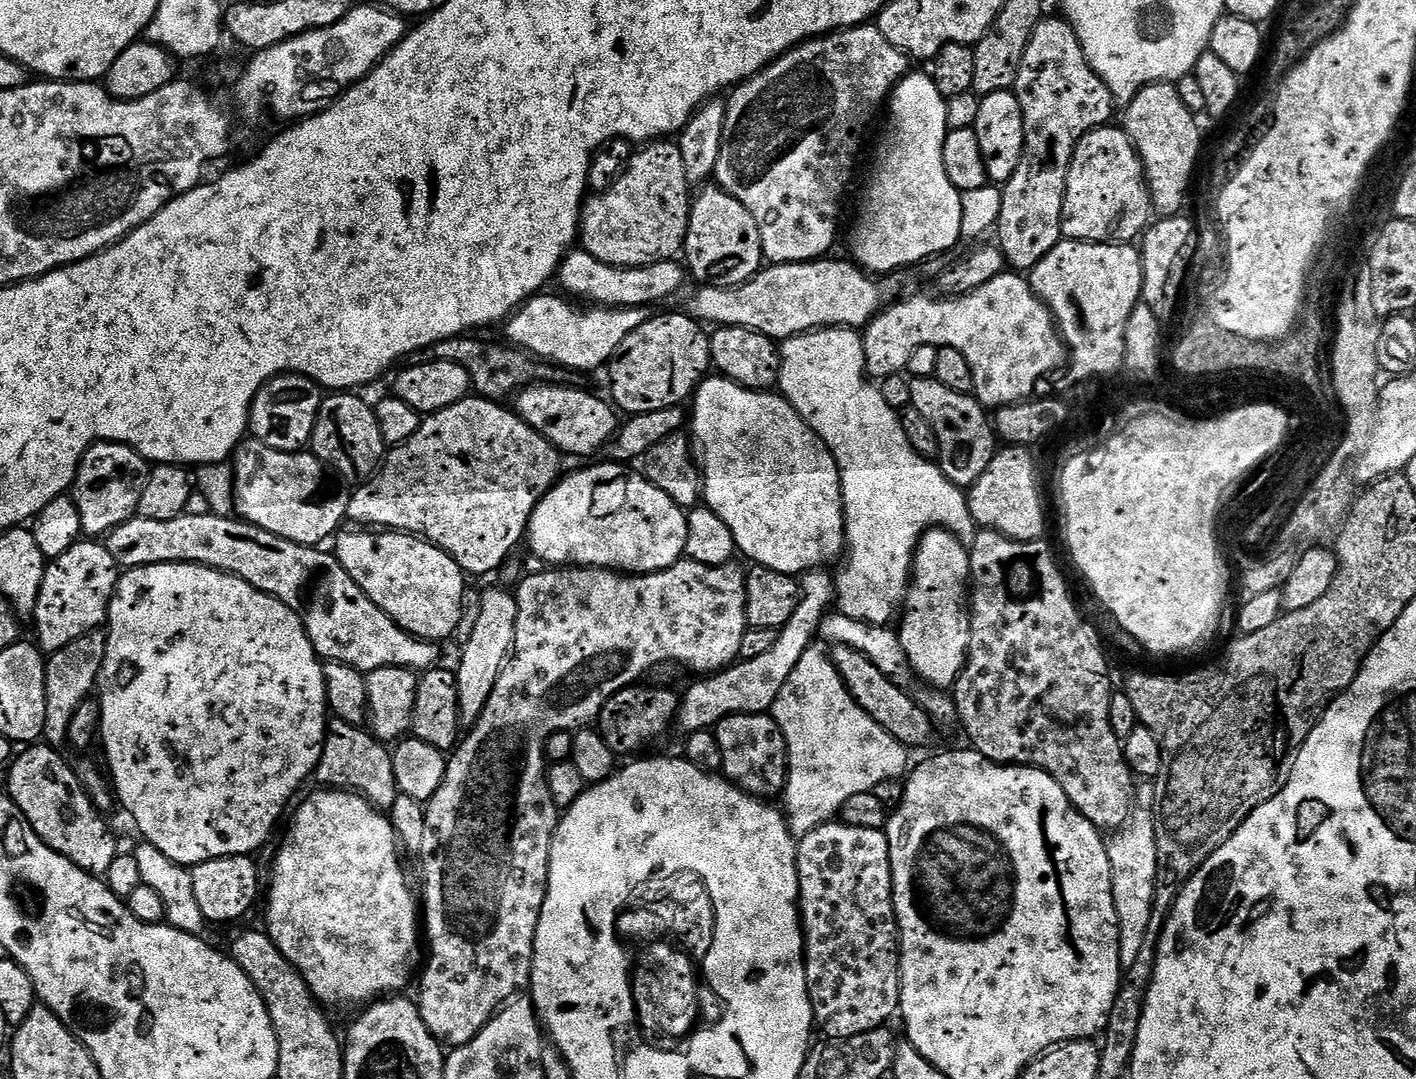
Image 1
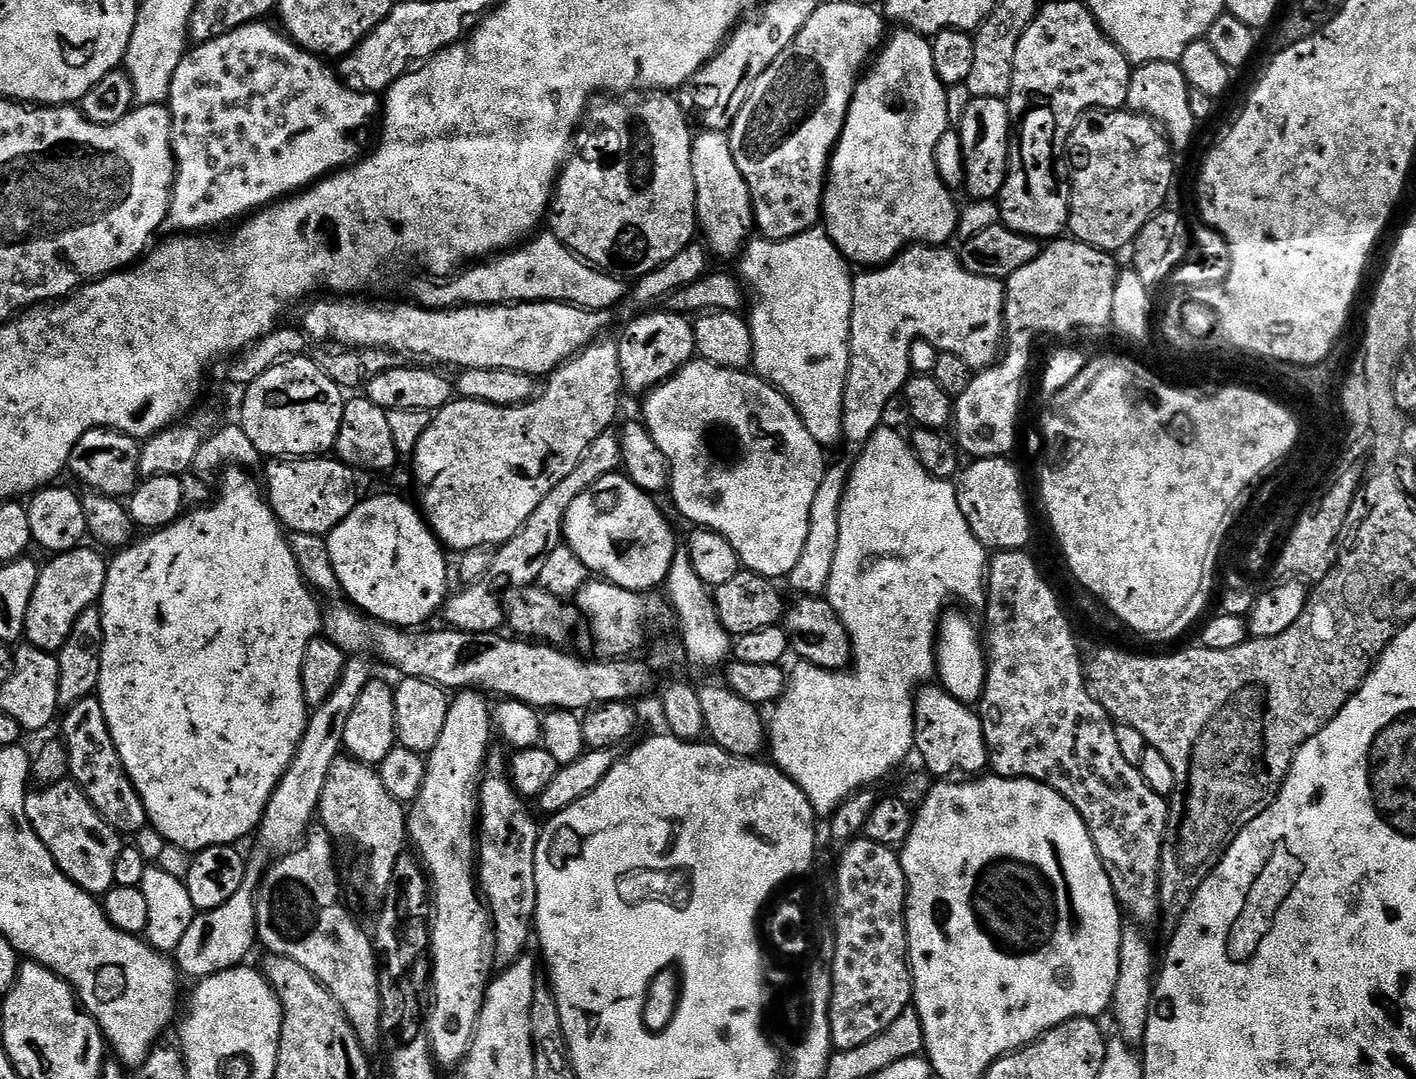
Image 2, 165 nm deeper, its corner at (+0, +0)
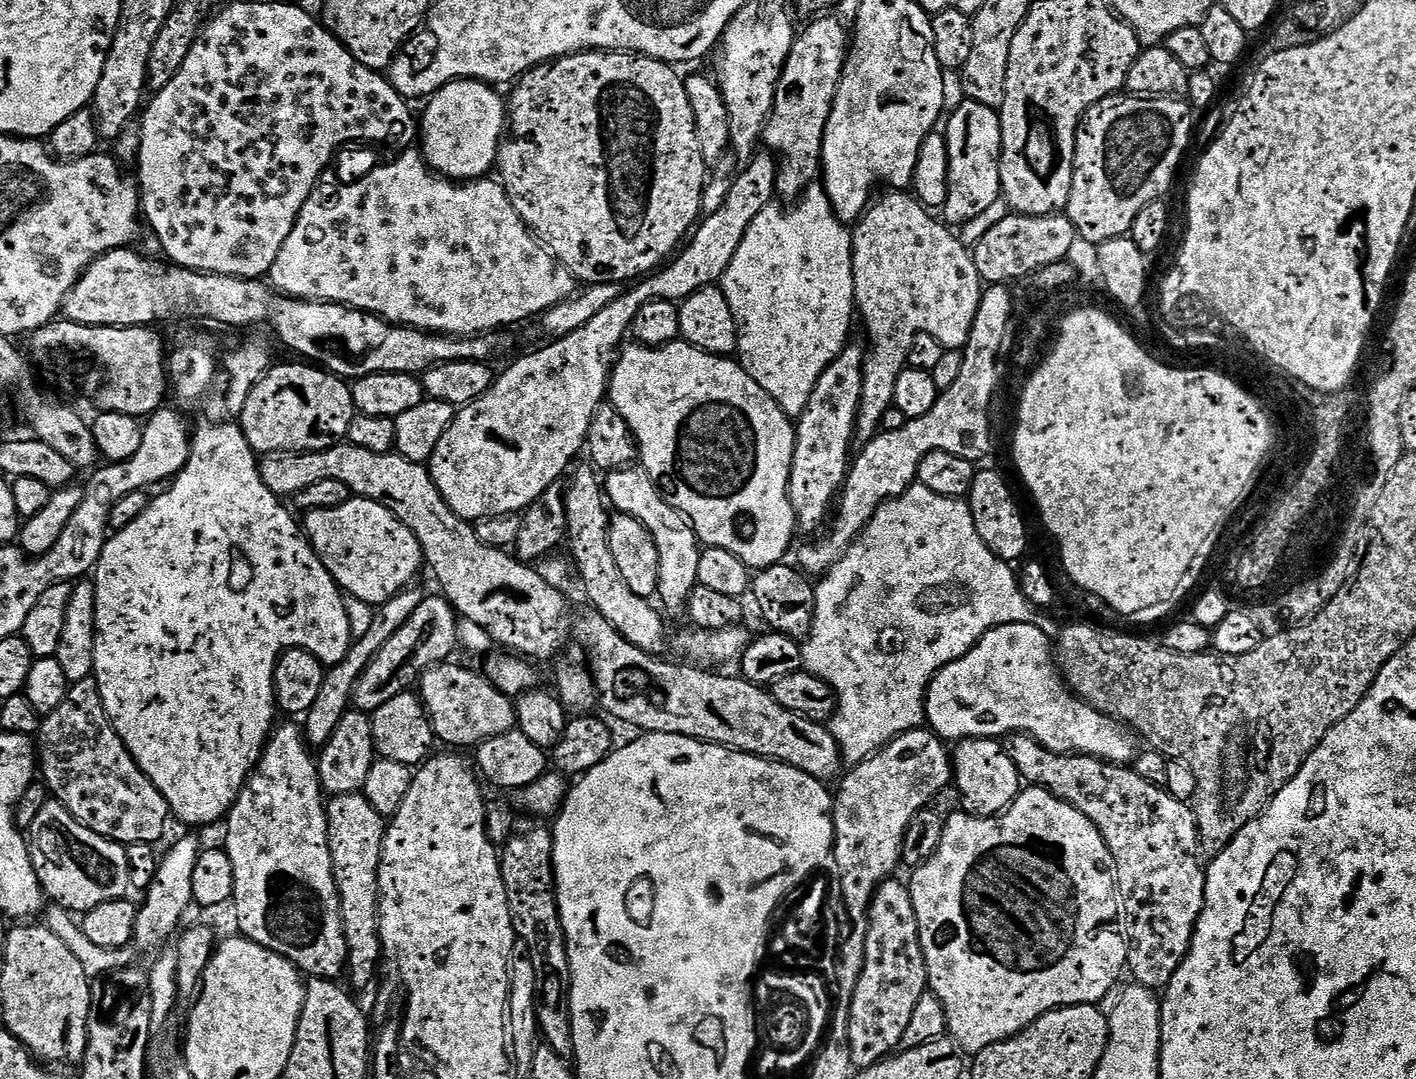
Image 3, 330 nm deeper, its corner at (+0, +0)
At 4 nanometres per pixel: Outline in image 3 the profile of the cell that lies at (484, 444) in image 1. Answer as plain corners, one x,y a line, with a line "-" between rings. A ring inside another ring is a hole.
760,150
745,164
748,165
745,166
744,172
738,173
736,181
733,179
729,183
722,206
707,213
699,221
690,239
671,257
670,262
655,269
639,282
633,283
629,292
628,289
621,291
620,296
614,298
610,306
606,306
606,310
590,318
586,326
574,330
574,334
566,334
561,340
552,340
545,348
540,348
529,356
518,357
501,376
499,373
493,379
486,394
463,405
457,411
446,434
442,434
438,446
434,446
434,454
430,461
434,482
442,498
446,498
450,510
454,510
454,514
469,522
479,522
487,520
490,516
523,513
535,500
543,498
546,490
557,483
556,479
568,467
573,467
572,459
579,452
581,455
585,447
590,422
598,406
605,403
610,373
626,337
632,331
632,323
638,310
642,310
642,306
646,306
646,302
651,300
683,302
698,290
719,285
726,274
726,266
730,266
734,253
738,251
742,238
746,238
746,230
750,230
750,222
754,222
754,218
762,214
767,204
773,203
776,196
777,157
767,150

